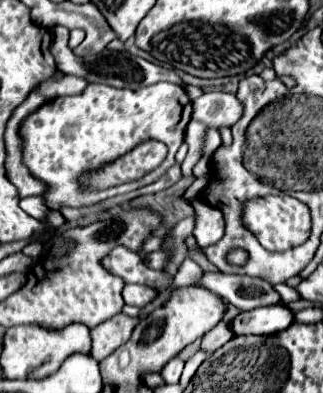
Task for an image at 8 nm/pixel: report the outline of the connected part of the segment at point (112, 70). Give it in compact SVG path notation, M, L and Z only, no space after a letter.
M55 26L55 38L53 38L53 56L57 60L57 68L65 74L75 74L75 76L85 76L89 82L101 82L101 84L109 84L115 88L143 88L161 80L173 82L173 84L183 84L183 80L169 68L163 68L159 64L147 62L145 58L133 56L131 52L123 50L123 52L115 52L115 50L103 50L101 54L95 56L87 56L87 58L75 58L71 48L67 46L67 38L69 38L69 30L65 26Z

